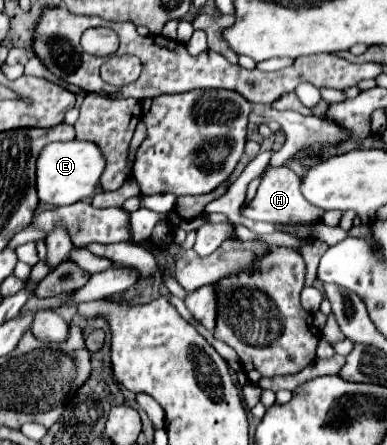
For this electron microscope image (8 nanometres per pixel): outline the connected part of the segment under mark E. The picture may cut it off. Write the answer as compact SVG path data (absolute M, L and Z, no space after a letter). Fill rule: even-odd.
M67 141L49 143L37 159L37 193L41 203L47 205L71 205L77 201L91 199L99 187L99 179L105 171L105 157L95 143L89 141Z

